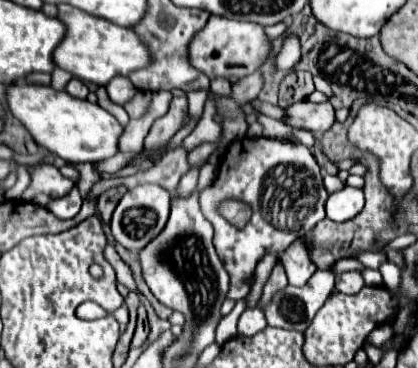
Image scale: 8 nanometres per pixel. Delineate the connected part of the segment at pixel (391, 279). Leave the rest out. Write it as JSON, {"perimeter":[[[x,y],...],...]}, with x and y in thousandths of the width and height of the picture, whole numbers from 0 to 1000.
{"perimeter":[[[921,712],[907,728],[911,750],[916,750],[916,772],[926,772],[935,788],[959,788],[959,739],[950,723],[940,723],[935,712]]]}

